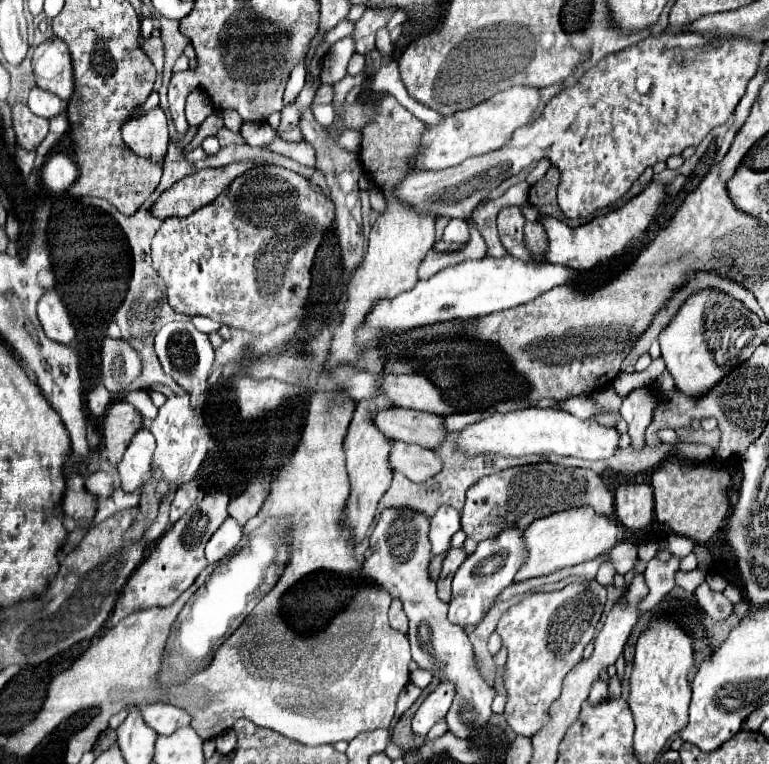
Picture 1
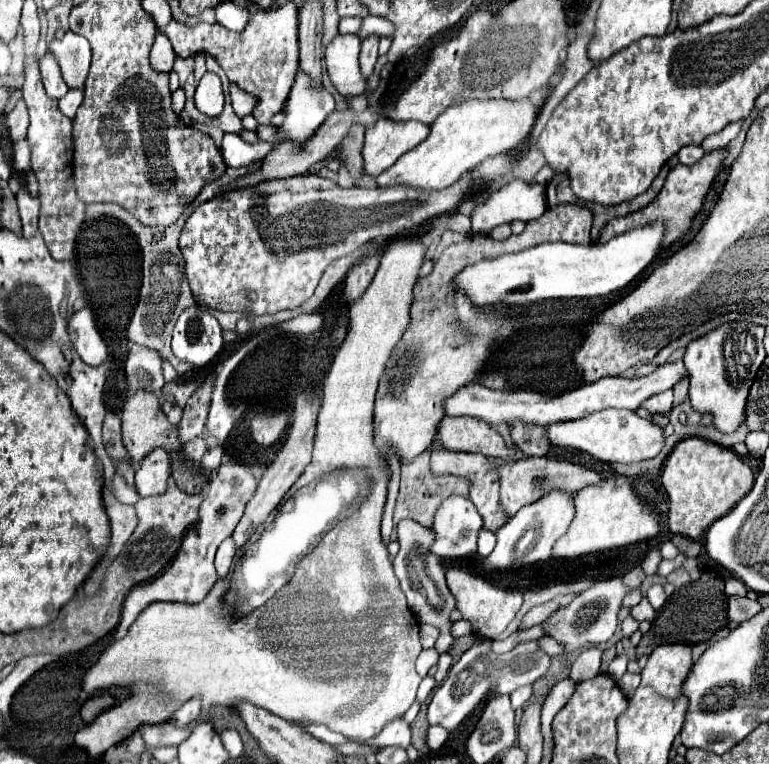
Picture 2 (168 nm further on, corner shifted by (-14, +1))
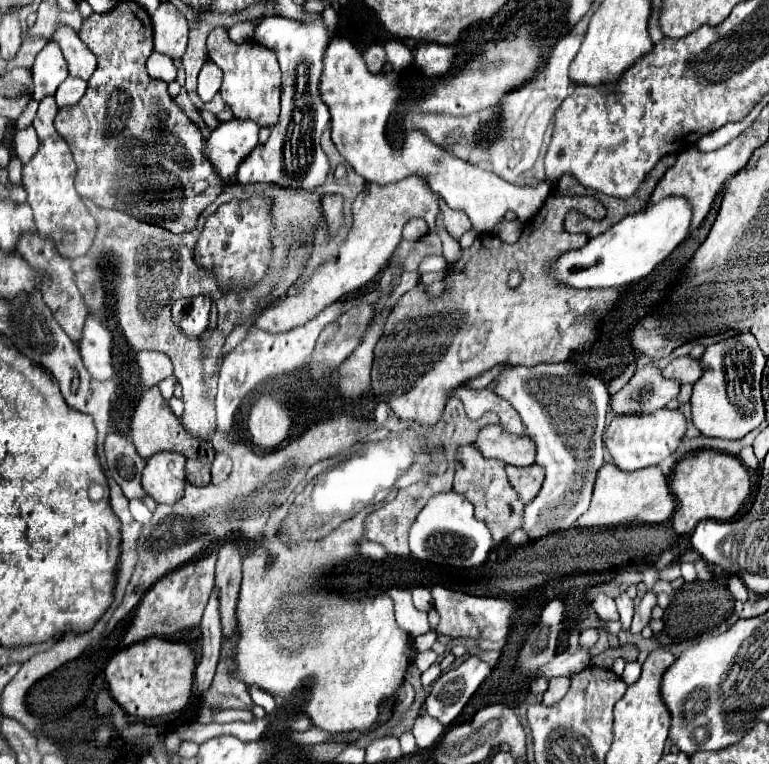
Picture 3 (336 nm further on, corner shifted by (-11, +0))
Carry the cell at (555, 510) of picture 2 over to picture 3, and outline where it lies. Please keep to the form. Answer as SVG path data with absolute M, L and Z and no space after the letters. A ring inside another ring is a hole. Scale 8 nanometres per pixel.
M540 364L534 368L508 368L498 376L496 394L508 400L520 414L536 446L536 464L546 468L546 478L538 496L526 504L522 530L528 538L520 544L544 538L556 530L568 530L590 504L592 486L604 464L602 432L610 394L600 378L586 376L572 364Z

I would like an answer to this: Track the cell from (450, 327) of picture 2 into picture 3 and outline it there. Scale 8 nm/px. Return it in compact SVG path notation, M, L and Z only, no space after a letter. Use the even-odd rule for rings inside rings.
M552 194L552 196L548 196L548 200L546 200L546 204L542 206L542 210L524 226L522 236L518 238L518 242L508 244L508 242L500 240L498 236L494 236L494 234L480 234L480 236L476 236L476 240L474 240L474 244L472 244L470 248L462 248L462 256L448 268L448 272L446 272L446 276L444 276L444 292L442 292L440 296L428 296L426 286L424 286L422 282L418 282L416 288L408 290L408 292L396 302L396 306L390 310L388 320L386 320L386 324L384 324L384 334L382 334L380 342L376 344L374 366L372 366L372 396L374 396L374 400L376 400L376 402L386 402L386 404L390 406L392 414L394 414L398 420L410 420L410 422L416 422L416 424L420 424L420 426L434 428L434 426L440 422L440 418L442 418L442 414L444 414L444 406L446 406L448 398L452 396L452 392L454 392L456 388L464 386L466 382L470 382L470 380L482 376L484 372L488 372L488 370L492 370L492 368L496 368L496 366L500 366L500 364L504 364L504 366L528 366L528 368L538 366L538 364L552 364L552 362L556 364L556 362L564 362L564 360L566 360L572 352L576 352L576 350L588 350L588 348L592 346L592 342L596 340L596 326L606 318L608 310L614 306L614 302L618 300L618 296L620 296L622 290L616 290L616 288L612 288L612 290L600 290L600 288L598 288L598 290L574 290L574 288L556 286L556 284L548 282L548 278L546 278L546 264L548 264L550 260L554 260L556 256L560 256L562 252L572 250L572 248L580 248L580 246L584 246L584 244L588 242L586 234L570 234L570 232L564 230L564 220L566 220L566 214L568 214L570 210L578 210L580 214L584 214L584 216L588 216L588 218L592 218L592 220L602 220L602 218L604 218L604 206L602 206L598 200L594 200L592 196L554 196L554 194ZM514 270L518 270L518 272L522 274L522 282L520 282L518 288L510 288L510 286L508 286L508 276L510 276L510 272L514 272Z

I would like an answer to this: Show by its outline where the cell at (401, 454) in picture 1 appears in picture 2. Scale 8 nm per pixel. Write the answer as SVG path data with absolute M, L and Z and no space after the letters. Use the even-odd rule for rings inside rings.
M439 443L439 451L437 447L433 449L431 453L431 471L433 473L451 473L451 475L459 475L459 477L465 477L467 481L471 481L471 501L475 503L477 511L483 515L483 521L485 521L485 529L487 531L493 531L497 533L509 519L509 515L501 509L501 503L499 503L499 473L497 473L497 467L495 463L491 463L489 457L485 455L479 455L479 453L453 453L449 449L445 449L441 443Z

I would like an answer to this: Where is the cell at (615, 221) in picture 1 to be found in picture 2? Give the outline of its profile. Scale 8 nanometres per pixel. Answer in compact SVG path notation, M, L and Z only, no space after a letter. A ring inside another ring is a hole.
M717 149L717 151L705 153L703 159L697 161L695 165L691 165L691 167L679 163L677 167L673 167L673 169L669 171L661 193L659 193L647 207L643 207L643 209L639 209L637 213L631 213L631 215L627 215L627 217L611 219L611 221L607 223L607 227L603 229L599 241L607 241L607 239L611 239L611 237L615 237L615 235L619 235L619 233L623 233L623 231L631 231L631 229L635 229L635 227L641 227L641 225L655 223L655 221L663 219L663 223L665 223L665 227L667 227L665 245L675 243L677 239L681 239L681 237L689 231L693 217L701 211L703 201L705 201L705 195L707 195L709 187L713 185L715 177L719 175L721 163L723 163L725 157L727 157L727 149Z

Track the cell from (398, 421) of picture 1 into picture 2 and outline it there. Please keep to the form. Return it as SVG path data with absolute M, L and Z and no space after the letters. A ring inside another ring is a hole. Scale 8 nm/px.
M443 417L437 437L451 451L483 453L487 457L501 459L515 455L515 451L505 445L505 439L489 423L475 417Z

